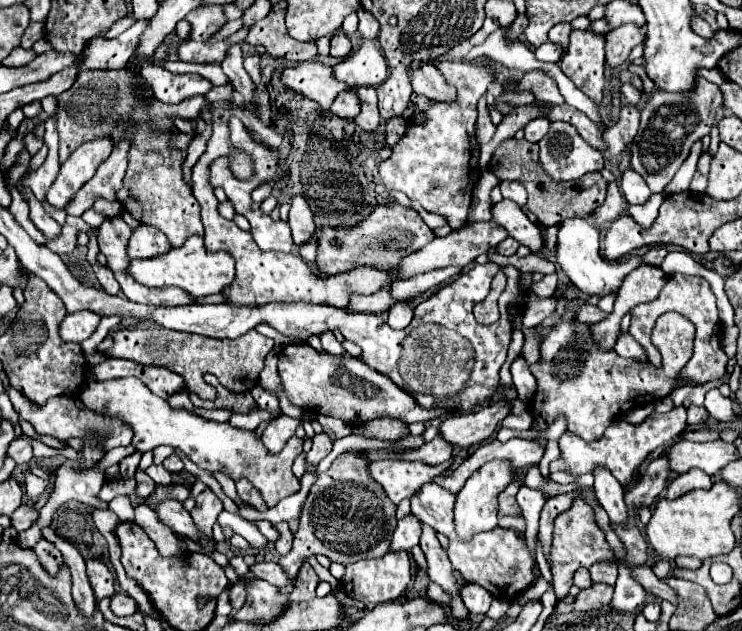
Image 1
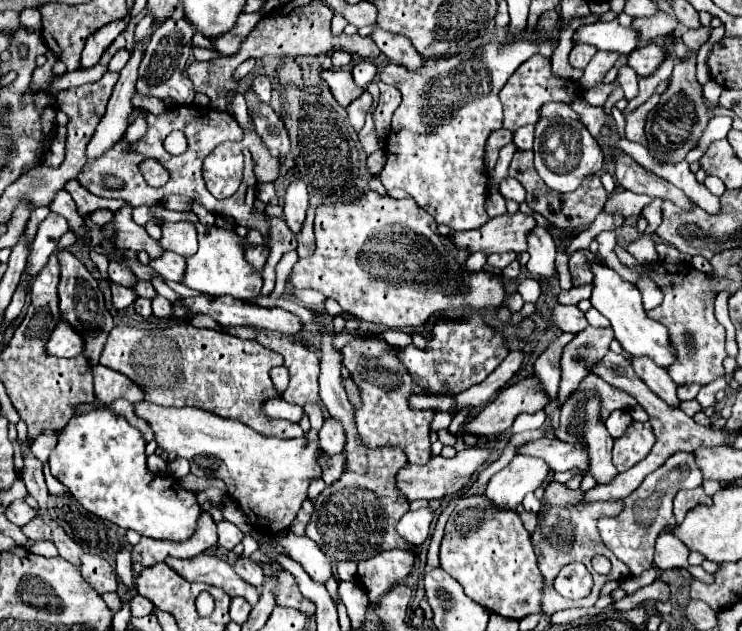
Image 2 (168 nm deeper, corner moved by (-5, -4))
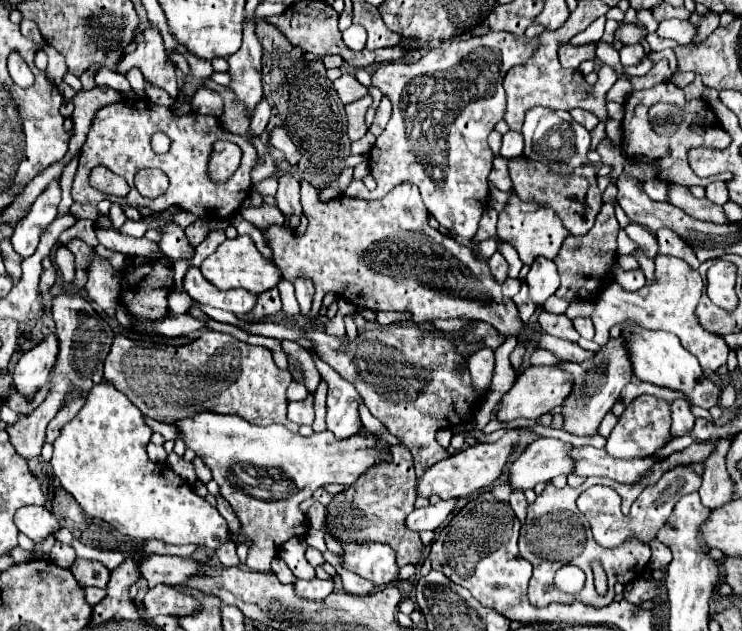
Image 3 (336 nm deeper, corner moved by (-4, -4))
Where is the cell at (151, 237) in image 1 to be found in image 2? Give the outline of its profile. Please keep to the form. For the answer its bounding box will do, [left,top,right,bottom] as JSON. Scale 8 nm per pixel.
[148,249,186,281]

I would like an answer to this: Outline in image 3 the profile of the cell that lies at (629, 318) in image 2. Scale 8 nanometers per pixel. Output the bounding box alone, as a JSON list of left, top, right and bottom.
[623,323,719,409]

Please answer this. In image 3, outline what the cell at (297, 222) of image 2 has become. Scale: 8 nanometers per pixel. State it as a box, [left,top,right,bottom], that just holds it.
[277,175,301,217]

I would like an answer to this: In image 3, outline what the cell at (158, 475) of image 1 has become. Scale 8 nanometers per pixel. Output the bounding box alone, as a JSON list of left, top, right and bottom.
[147,443,167,463]

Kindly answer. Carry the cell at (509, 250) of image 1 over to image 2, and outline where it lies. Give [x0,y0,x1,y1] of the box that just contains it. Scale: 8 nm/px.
[488,253,518,271]

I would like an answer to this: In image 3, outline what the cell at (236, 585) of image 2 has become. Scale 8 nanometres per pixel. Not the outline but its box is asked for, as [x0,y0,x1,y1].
[139,555,201,585]

